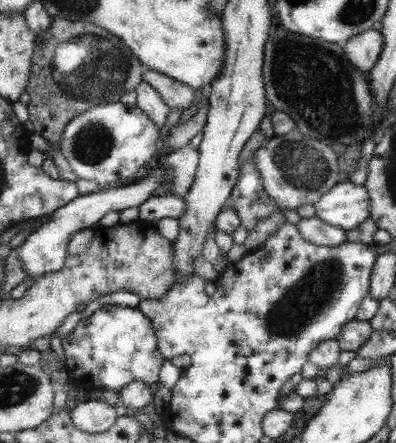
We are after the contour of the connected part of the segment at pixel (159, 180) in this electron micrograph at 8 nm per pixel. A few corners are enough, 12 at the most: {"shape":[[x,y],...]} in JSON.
{"shape":[[157,163],[129,186],[78,195],[16,248],[29,277],[61,271],[69,240],[166,186]]}

